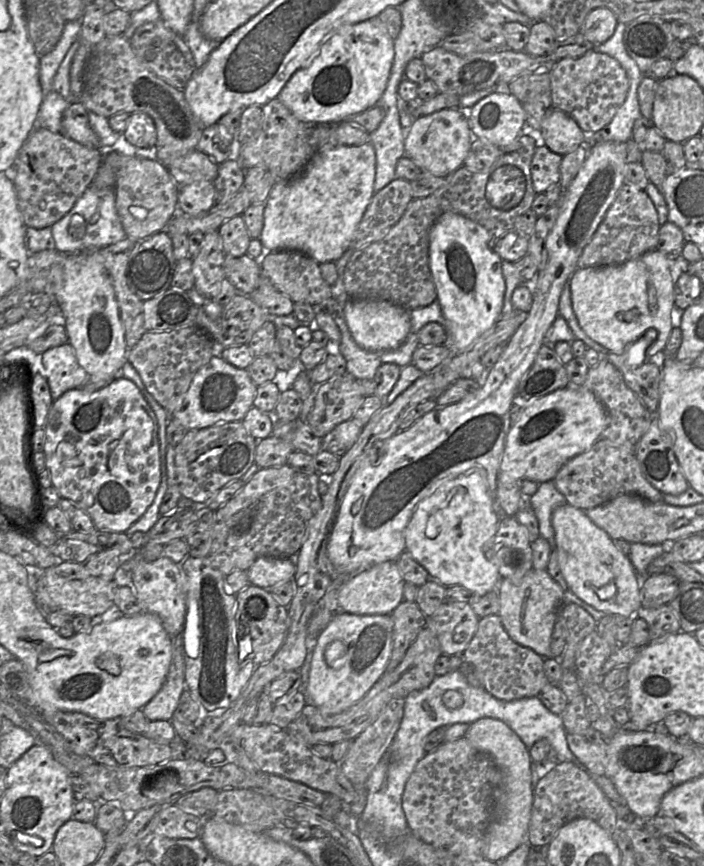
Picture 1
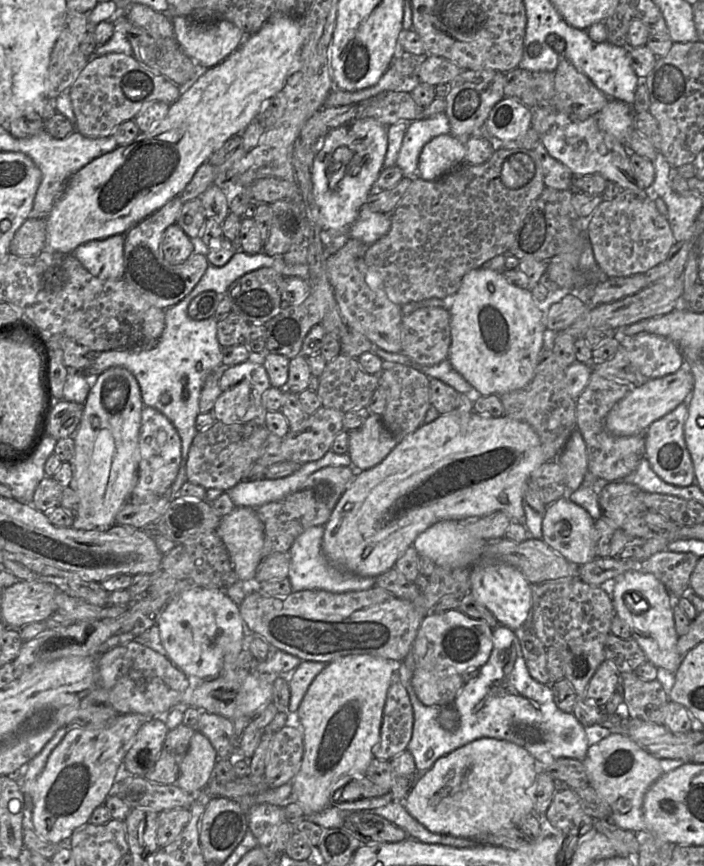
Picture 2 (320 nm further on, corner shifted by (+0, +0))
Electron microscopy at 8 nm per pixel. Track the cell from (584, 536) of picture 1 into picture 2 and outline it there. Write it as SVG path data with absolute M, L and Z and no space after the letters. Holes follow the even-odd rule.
M628 571L609 584L609 594L616 616L630 627L634 638L644 651L647 660L657 668L664 668L675 674L684 656L677 649L679 635L675 629L670 594L664 584L653 574L641 571ZM631 592L638 593L648 603L648 609L642 613L633 612L625 602L625 596Z

